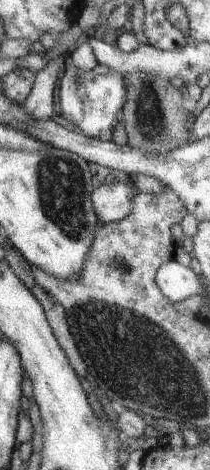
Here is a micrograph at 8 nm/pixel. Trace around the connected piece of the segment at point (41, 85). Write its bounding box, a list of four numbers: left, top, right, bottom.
[20,59,64,120]

